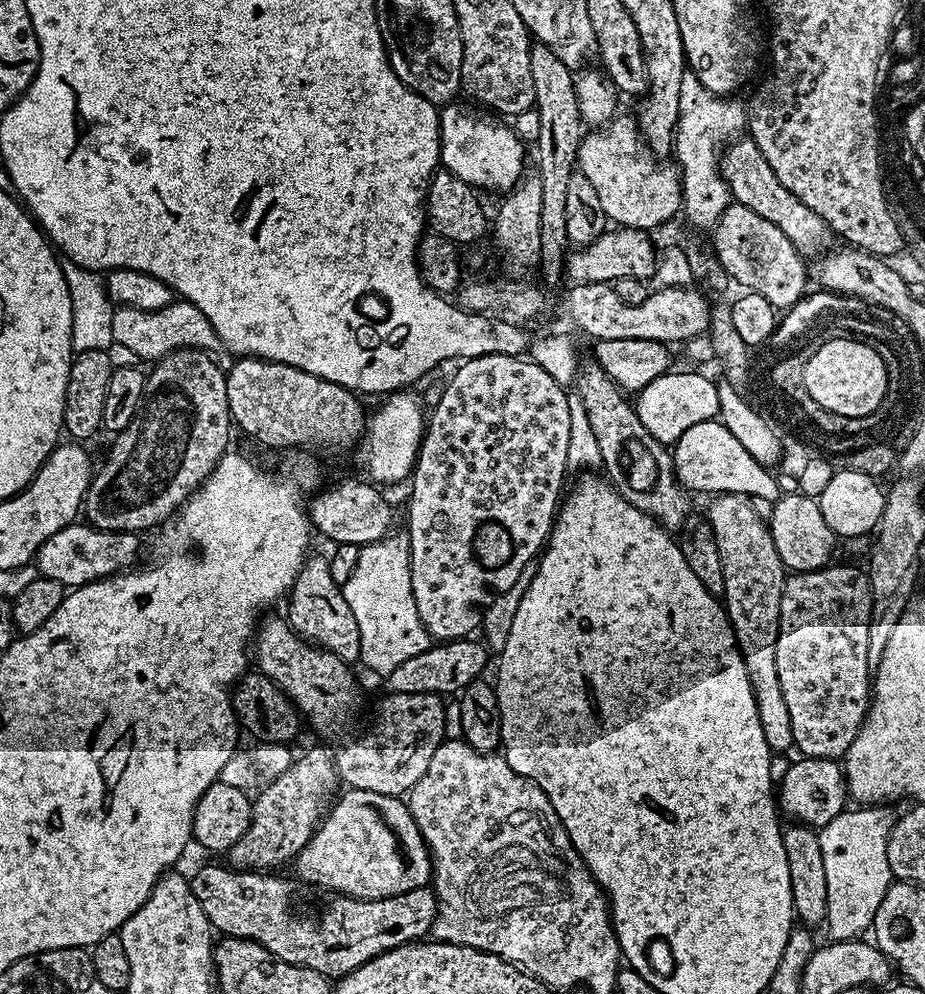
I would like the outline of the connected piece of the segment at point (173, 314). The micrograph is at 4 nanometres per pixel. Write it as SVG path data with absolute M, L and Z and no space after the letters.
M174 300L160 311L138 310L137 307L115 307L113 319L113 342L131 349L142 362L158 362L178 349L198 349L209 355L217 355L223 344L210 320L188 301Z

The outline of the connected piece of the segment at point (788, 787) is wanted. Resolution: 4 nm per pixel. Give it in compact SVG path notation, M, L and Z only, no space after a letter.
M796 758L796 761L789 766L784 772L784 777L778 780L778 808L781 813L792 822L806 824L810 828L822 829L826 826L826 822L838 818L840 812L845 811L846 805L849 803L848 783L844 780L844 769L840 760L827 760L826 758Z

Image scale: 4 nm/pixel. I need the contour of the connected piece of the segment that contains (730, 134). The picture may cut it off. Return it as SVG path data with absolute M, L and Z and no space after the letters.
M688 74L685 76L684 81L682 82L681 88L681 101L678 102L678 110L680 111L680 117L677 120L676 133L675 133L675 141L674 141L674 160L678 165L681 173L682 173L682 212L683 215L688 215L689 220L692 222L693 226L696 230L704 230L700 228L708 228L708 230L715 229L716 223L720 221L722 218L722 214L727 210L730 197L728 194L728 184L724 181L723 177L720 176L720 158L726 147L726 145L737 135L736 132L739 128L743 129L746 124L746 108L739 104L736 101L736 98L729 98L727 96L716 96L710 90L704 88L702 82L699 78L694 75Z

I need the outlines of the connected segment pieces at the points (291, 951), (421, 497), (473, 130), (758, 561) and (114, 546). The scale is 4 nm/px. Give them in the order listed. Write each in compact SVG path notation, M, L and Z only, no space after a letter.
M204 864L190 876L194 898L198 898L198 906L202 906L202 914L206 914L213 929L221 937L233 936L239 940L258 942L266 946L276 960L290 962L299 968L318 970L318 974L329 978L350 974L358 966L391 948L427 937L438 915L436 893L428 886L381 900L359 900L353 896L343 896L340 892L309 886L296 878L287 880L284 876L265 874L260 870L233 870L221 864Z
M495 352L489 356L479 356L473 360L463 361L461 367L448 380L440 401L433 406L426 420L426 427L420 441L420 451L416 453L416 467L412 470L410 485L412 493L408 496L408 553L410 554L410 590L414 594L414 606L418 608L418 618L430 634L436 632L441 641L462 640L471 637L481 627L484 611L494 602L498 594L509 590L518 579L526 562L539 557L558 511L561 499L560 487L564 484L564 474L569 471L567 451L570 439L569 393L542 366L523 355L507 356Z
M460 102L446 104L439 109L440 164L450 174L456 175L476 190L489 188L492 192L507 194L525 175L526 144L515 129L503 119L480 112L471 112L470 109L463 108Z
M713 495L710 502L712 505L708 508L706 523L712 527L718 558L722 558L722 603L736 635L736 645L744 659L746 674L750 678L754 702L758 706L758 722L762 722L762 734L766 734L766 742L773 753L791 753L794 748L794 730L790 726L786 698L782 698L782 682L778 682L776 657L786 569L782 558L778 558L771 530L747 495Z
M73 522L58 530L58 534L50 534L50 538L42 542L42 546L36 551L34 568L37 568L36 572L41 577L54 579L63 584L65 589L80 588L84 584L92 584L96 580L104 580L108 576L115 576L117 572L131 569L134 564L132 559L140 552L140 539L135 532L103 532L87 522Z

